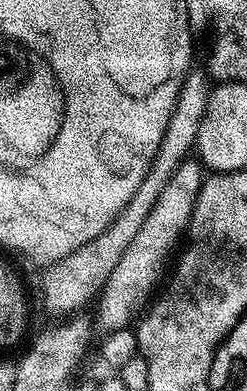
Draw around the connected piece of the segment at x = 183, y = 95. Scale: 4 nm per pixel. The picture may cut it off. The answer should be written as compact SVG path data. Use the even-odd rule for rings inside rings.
M197 71L187 73L184 83L178 92L176 107L172 111L172 115L168 121L164 139L160 141L158 153L150 164L146 178L142 180L140 187L136 187L136 195L132 195L132 199L124 207L124 211L120 211L120 215L116 215L114 222L108 227L104 227L104 231L100 231L100 235L96 235L96 239L84 243L84 247L76 247L76 251L72 251L72 255L62 255L60 260L50 261L47 264L46 274L42 277L42 293L46 296L46 305L52 312L70 313L66 315L77 314L74 313L77 309L84 308L90 300L91 304L101 294L103 287L106 285L108 275L112 275L112 267L116 267L116 263L120 263L121 257L124 256L124 251L128 251L128 243L132 243L132 238L136 235L136 231L140 231L141 224L148 217L148 211L152 211L156 199L160 199L160 191L164 191L164 183L168 183L168 179L172 179L172 175L182 166L183 161L191 156L192 150L198 143L200 119L206 110L211 90L207 78L201 72L198 73Z

